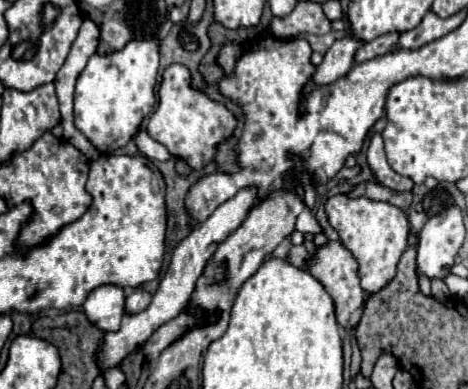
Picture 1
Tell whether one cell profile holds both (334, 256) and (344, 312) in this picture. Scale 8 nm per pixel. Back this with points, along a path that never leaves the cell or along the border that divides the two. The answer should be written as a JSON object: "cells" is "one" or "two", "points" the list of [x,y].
{"cells":"one","points":[[326,276]]}

